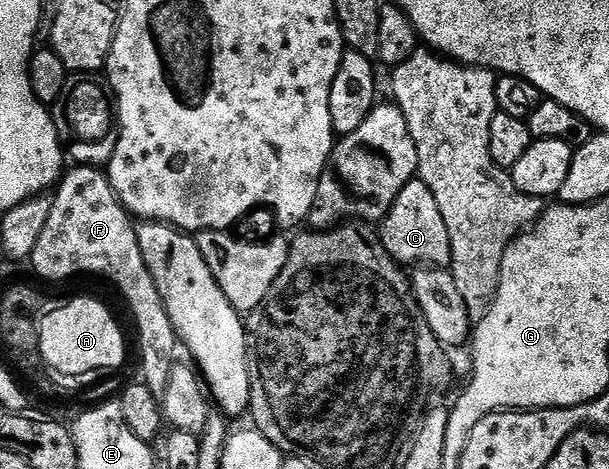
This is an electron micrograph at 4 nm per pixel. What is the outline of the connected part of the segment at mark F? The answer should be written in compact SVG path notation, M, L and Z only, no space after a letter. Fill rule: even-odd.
M75 166L72 169L54 189L49 218L45 221L45 230L41 230L41 239L37 246L33 246L29 267L43 280L67 280L78 272L96 272L112 280L135 315L135 328L139 331L139 360L143 363L142 383L156 398L162 397L173 380L171 371L175 368L177 337L165 310L165 302L145 266L145 258L141 258L136 225L117 198L102 167Z

